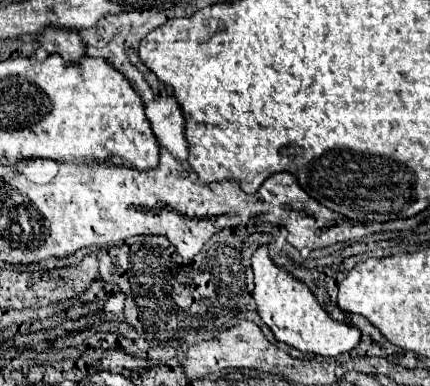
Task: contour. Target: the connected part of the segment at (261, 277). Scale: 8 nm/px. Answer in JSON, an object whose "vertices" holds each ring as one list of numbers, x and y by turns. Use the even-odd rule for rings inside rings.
{"vertices":[[261,245,255,251,251,265,255,273,253,299,257,303,257,311,263,323,269,325,277,341,283,341,289,347,295,347,303,353,325,355,325,357,335,357,357,347,357,343,361,341,359,329,355,329,355,325,349,323,339,323,329,313,325,313,317,297,303,281,299,281,297,277,293,277,291,273,287,273,285,269,281,269,271,261,267,245]]}

